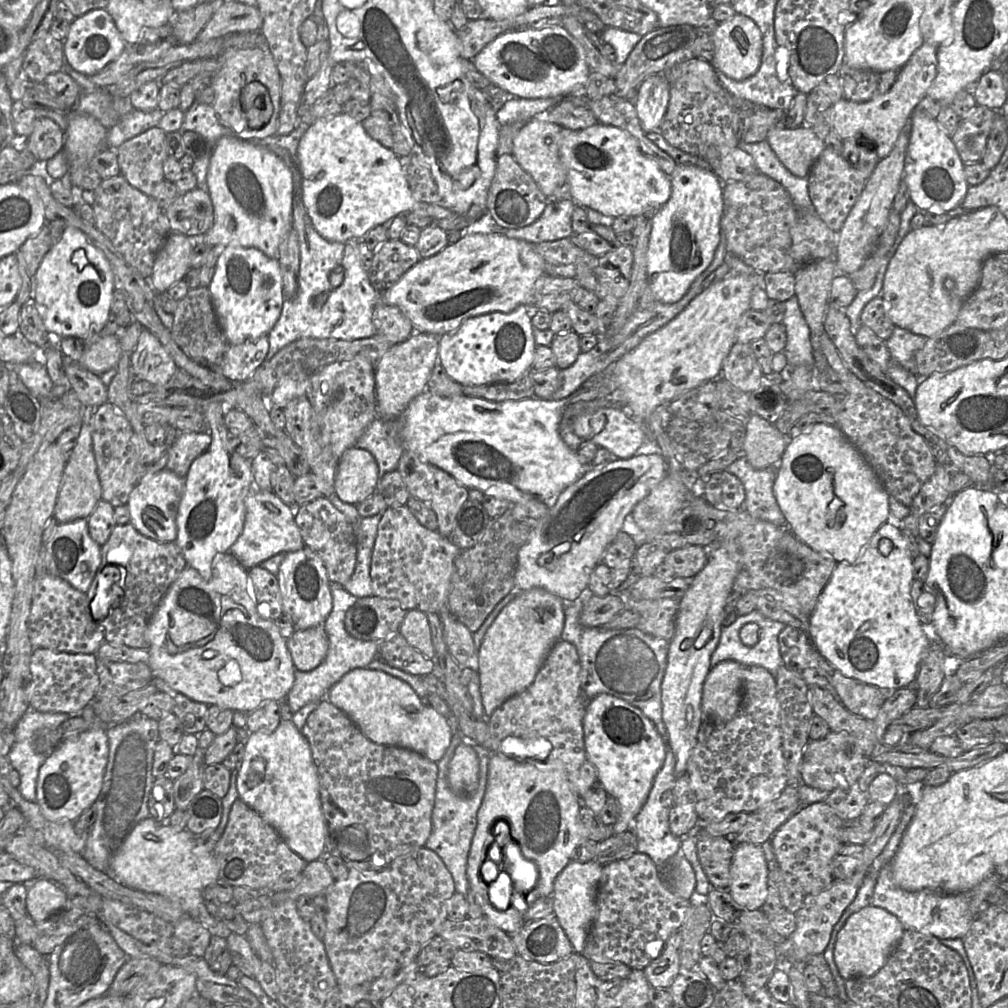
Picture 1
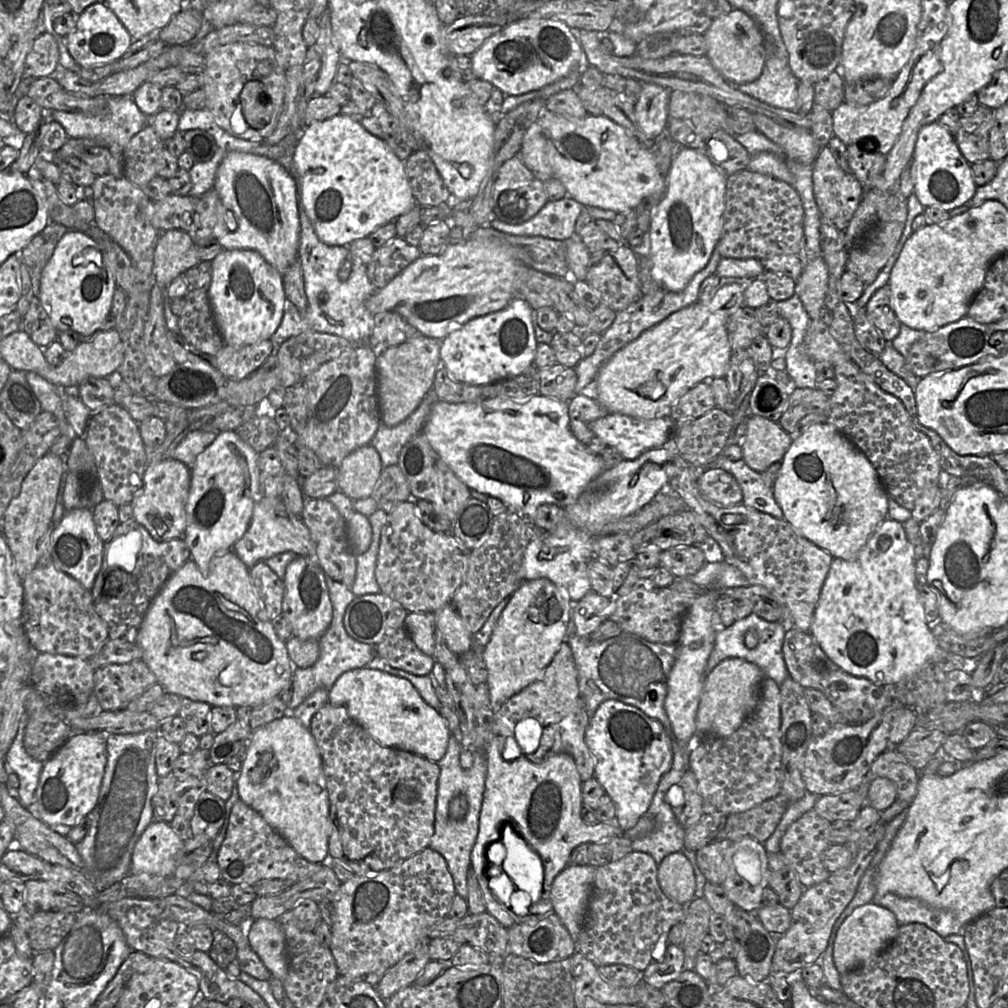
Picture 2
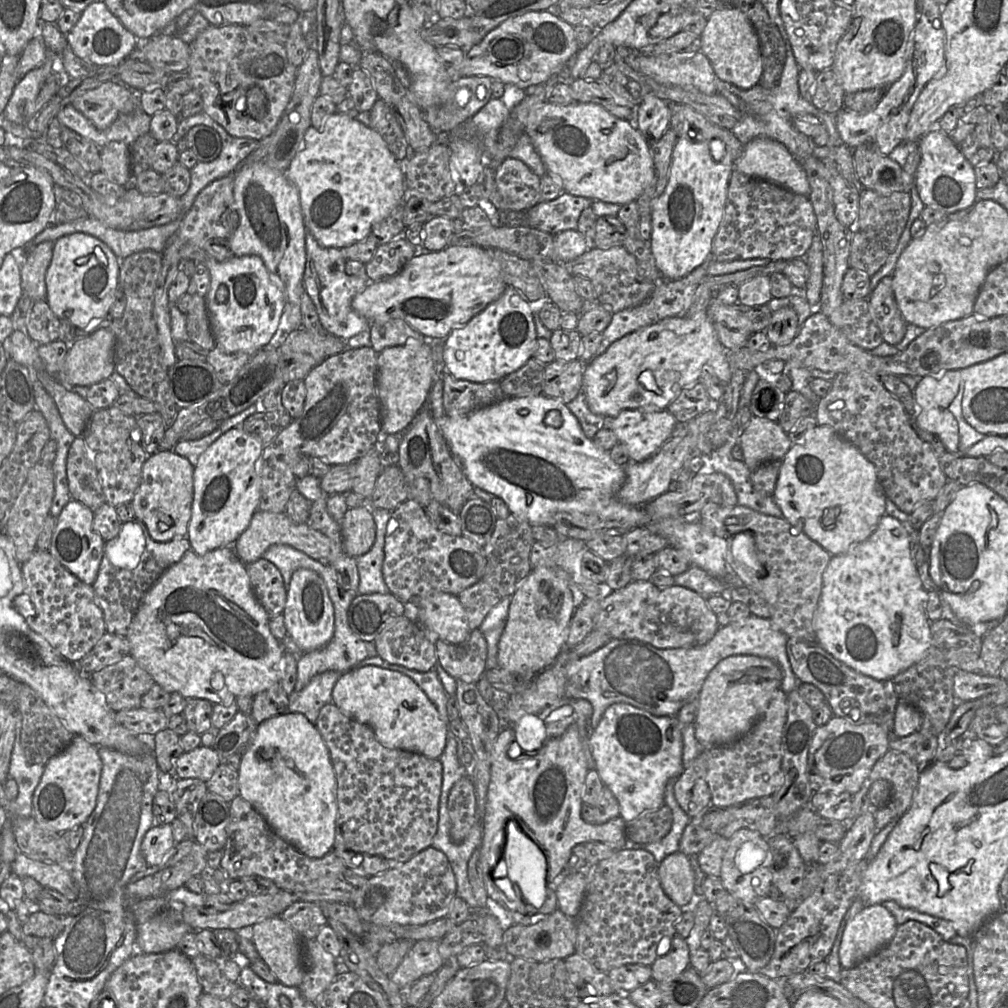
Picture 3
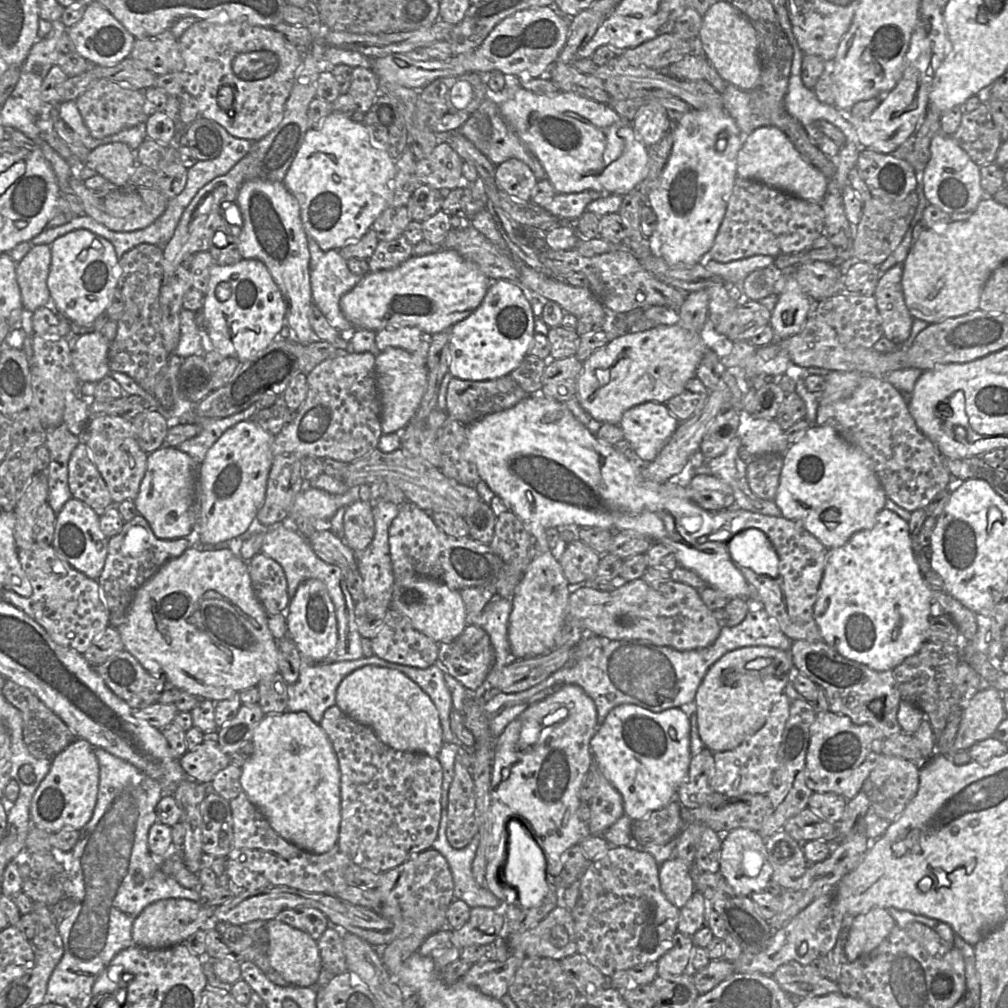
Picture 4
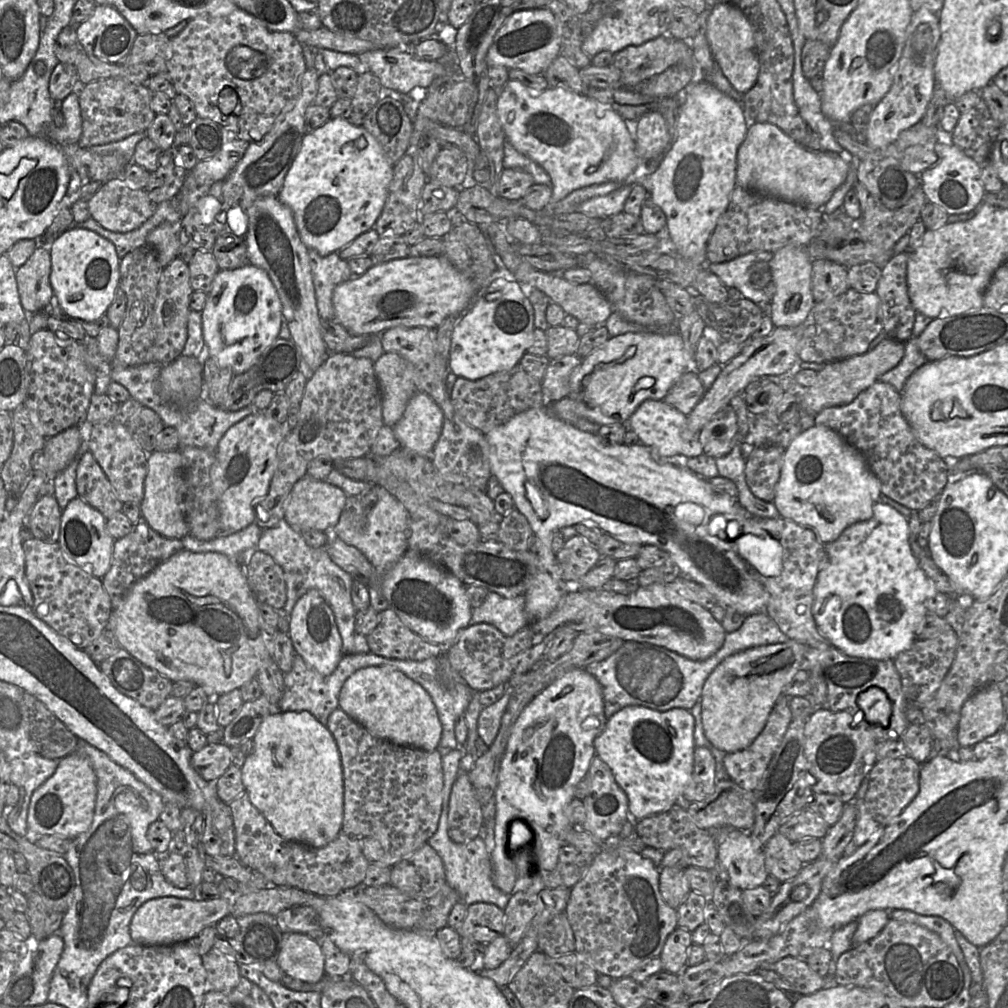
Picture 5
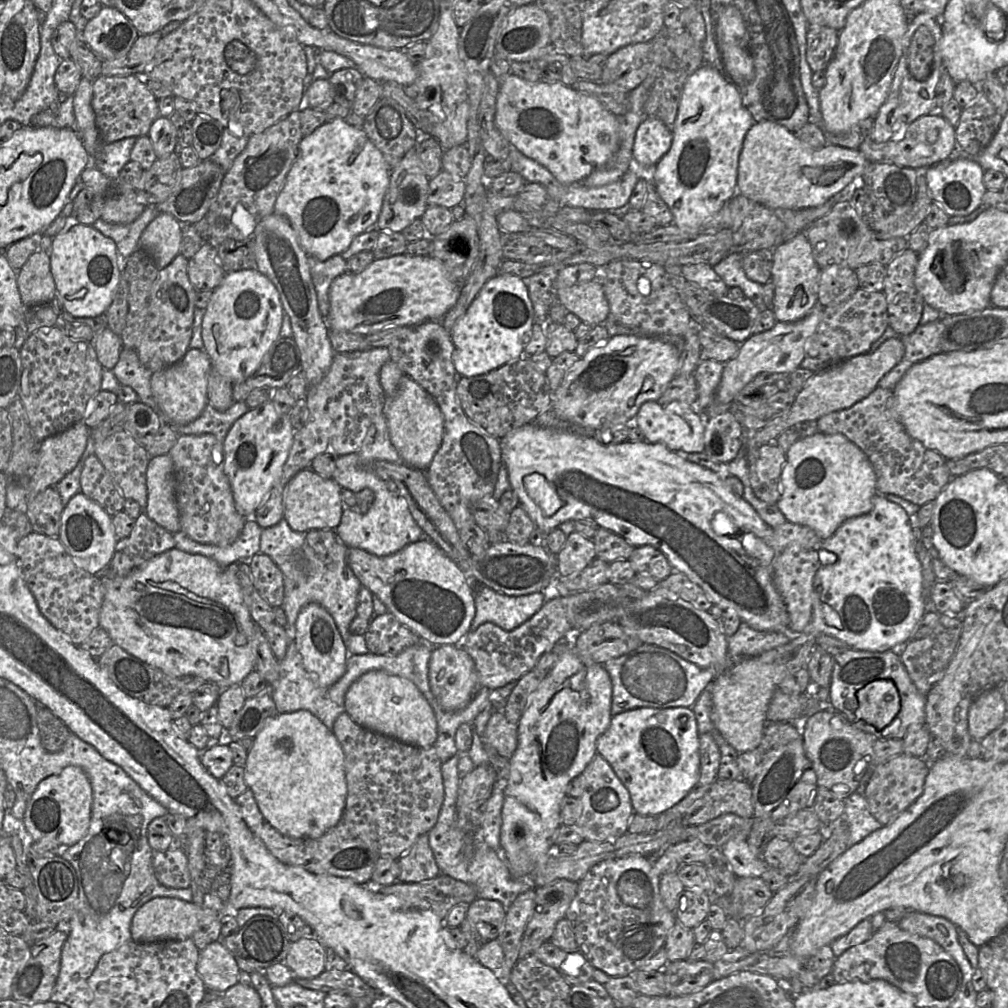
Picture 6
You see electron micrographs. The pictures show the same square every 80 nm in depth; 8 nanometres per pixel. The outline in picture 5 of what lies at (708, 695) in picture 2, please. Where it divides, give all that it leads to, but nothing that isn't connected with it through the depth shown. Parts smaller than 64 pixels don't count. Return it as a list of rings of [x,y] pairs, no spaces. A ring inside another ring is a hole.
[[[795,640],[749,648],[726,657],[706,679],[701,696],[703,731],[711,744],[726,753],[749,747],[763,730],[777,699],[783,695],[786,685],[801,669],[807,646]]]

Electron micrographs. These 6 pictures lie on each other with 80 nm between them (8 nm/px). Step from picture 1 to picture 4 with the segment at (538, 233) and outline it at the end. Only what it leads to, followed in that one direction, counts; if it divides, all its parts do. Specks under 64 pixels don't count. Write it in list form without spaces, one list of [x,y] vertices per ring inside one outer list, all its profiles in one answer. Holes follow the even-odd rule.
[[[594,190],[568,194],[559,193],[543,208],[551,214],[573,223],[586,211],[589,203],[608,195],[610,194],[602,194]]]

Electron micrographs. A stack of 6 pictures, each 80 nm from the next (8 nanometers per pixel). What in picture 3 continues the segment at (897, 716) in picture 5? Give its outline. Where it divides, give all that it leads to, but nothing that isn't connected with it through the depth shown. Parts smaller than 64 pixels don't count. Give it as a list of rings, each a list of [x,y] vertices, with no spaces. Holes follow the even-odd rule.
[[[788,637],[786,651],[791,669],[799,682],[816,686],[825,696],[835,716],[855,725],[876,723],[888,733],[893,733],[895,711],[899,700],[892,679],[876,680],[853,670],[828,653],[817,640]]]

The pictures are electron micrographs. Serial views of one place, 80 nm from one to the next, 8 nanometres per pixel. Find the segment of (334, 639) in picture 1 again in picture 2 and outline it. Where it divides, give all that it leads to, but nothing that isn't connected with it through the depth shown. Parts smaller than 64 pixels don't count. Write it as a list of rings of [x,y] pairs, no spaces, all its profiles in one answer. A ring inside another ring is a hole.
[[[326,576],[326,582],[330,601],[333,608],[333,616],[327,630],[320,636],[318,660],[310,667],[299,668],[293,666],[292,687],[293,693],[289,708],[294,710],[308,696],[319,688],[330,690],[336,680],[345,672],[366,667],[376,655],[373,653],[372,646],[359,642],[348,635],[344,627],[344,614],[347,606],[356,598],[356,595],[341,582]]]

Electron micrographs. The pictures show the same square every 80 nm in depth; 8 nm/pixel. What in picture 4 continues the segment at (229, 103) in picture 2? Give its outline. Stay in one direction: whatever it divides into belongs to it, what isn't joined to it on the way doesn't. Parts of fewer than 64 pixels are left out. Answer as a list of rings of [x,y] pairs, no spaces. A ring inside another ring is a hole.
[[[198,19],[193,23],[178,39],[180,44],[180,53],[182,57],[182,69],[178,73],[181,78],[184,92],[195,97],[198,102],[199,116],[212,120],[222,125],[232,136],[240,139],[248,139],[251,142],[257,142],[274,130],[282,121],[286,102],[291,94],[294,82],[298,76],[298,72],[303,64],[302,56],[298,48],[292,45],[283,34],[277,32],[273,28],[250,25],[246,22],[229,22],[227,24],[216,24],[206,20]],[[222,86],[229,86],[234,92],[233,108],[229,111],[221,109],[218,105],[218,92]]]

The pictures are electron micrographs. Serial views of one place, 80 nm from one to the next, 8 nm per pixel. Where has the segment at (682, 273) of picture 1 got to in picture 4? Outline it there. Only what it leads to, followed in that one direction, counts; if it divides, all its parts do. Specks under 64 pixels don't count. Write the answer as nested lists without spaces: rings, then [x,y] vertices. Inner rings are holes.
[[[724,108],[691,109],[678,122],[672,151],[657,185],[650,193],[650,204],[657,216],[656,231],[661,240],[661,256],[670,266],[692,266],[699,263],[703,255],[710,251],[737,177],[737,155],[743,141],[744,135]],[[719,139],[726,141],[725,150],[721,152],[716,149]]]

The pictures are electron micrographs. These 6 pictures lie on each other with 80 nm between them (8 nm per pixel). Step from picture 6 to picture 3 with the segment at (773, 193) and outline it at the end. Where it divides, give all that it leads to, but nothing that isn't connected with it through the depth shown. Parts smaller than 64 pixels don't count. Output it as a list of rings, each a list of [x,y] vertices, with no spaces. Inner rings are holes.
[[[758,137],[744,145],[741,155],[734,162],[734,168],[747,176],[775,183],[795,194],[809,198],[811,193],[810,184],[802,166],[782,143],[769,138]]]

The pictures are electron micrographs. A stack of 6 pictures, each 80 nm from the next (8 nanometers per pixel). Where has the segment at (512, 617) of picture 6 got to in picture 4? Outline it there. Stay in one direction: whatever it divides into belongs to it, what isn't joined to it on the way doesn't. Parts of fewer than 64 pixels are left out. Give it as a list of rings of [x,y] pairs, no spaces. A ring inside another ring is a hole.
[[[495,597],[483,609],[474,624],[489,636],[494,651],[494,664],[502,667],[516,660],[513,658],[508,641],[508,622],[512,610],[510,598]]]

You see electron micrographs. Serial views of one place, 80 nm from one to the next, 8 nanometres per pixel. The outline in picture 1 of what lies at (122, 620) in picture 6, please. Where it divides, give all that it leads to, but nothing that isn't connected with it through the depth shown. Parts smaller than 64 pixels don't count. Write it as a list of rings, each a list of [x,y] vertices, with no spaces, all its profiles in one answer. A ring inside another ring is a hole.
[[[220,553],[212,563],[212,577],[205,580],[193,567],[187,565],[170,585],[146,629],[148,665],[154,677],[162,678],[171,688],[188,698],[217,705],[221,708],[250,713],[269,700],[286,697],[295,680],[295,666],[276,623],[258,613],[248,569],[231,554]]]

